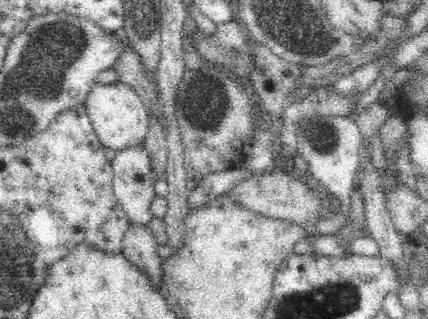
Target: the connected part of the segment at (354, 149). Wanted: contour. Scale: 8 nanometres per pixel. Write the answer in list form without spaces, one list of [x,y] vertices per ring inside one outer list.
[[[314,114],[314,116],[298,118],[294,122],[294,133],[296,133],[296,152],[307,161],[309,166],[309,180],[339,201],[338,214],[319,220],[315,227],[318,234],[334,234],[340,230],[340,227],[345,226],[349,216],[354,172],[359,165],[358,146],[362,142],[361,132],[357,124],[344,115]]]

